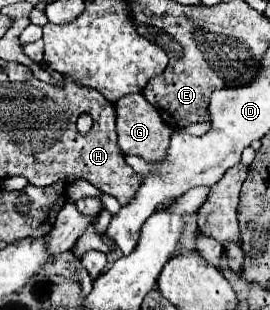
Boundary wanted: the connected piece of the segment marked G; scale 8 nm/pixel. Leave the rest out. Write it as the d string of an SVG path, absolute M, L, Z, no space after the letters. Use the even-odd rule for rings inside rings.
M141 93L125 95L115 103L117 111L117 135L119 135L119 147L125 155L141 155L147 161L161 161L171 137L171 127L163 123L161 115L153 105L147 103L147 99Z

